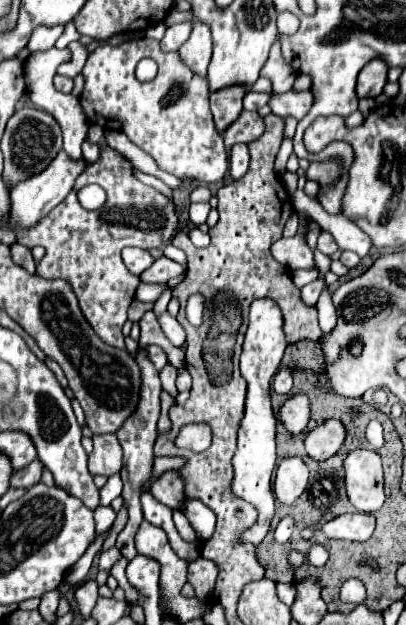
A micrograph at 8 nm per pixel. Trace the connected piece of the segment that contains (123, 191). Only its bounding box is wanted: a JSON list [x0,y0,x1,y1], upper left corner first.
[19,144,179,350]

